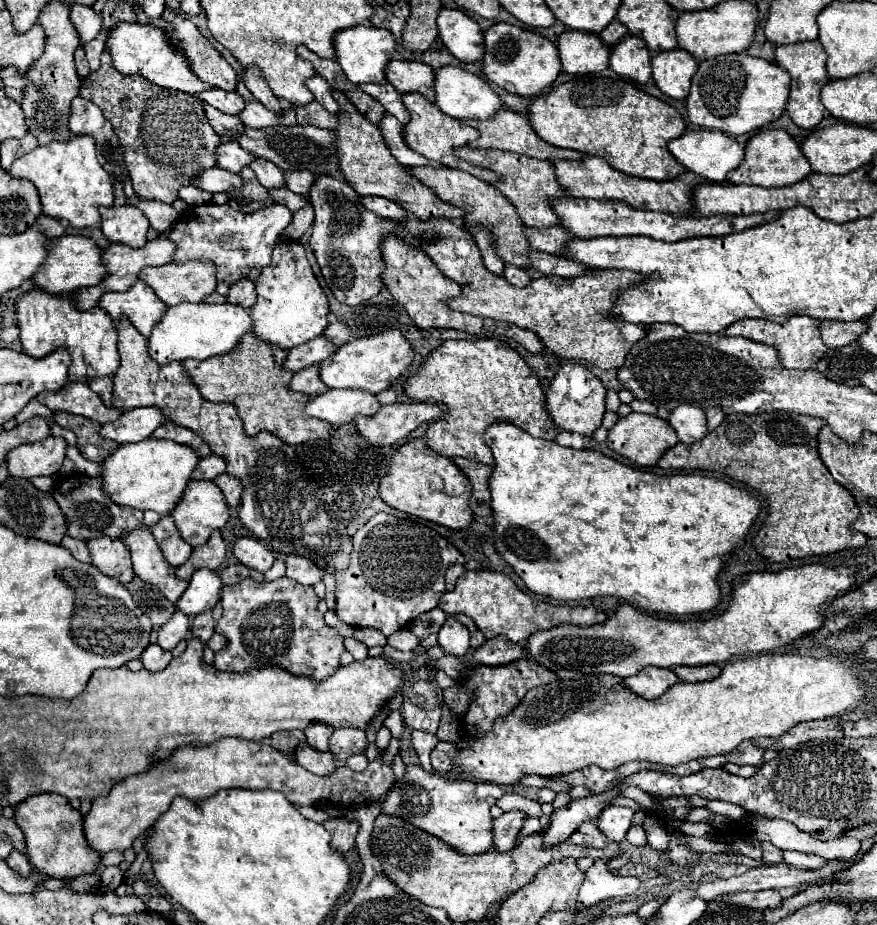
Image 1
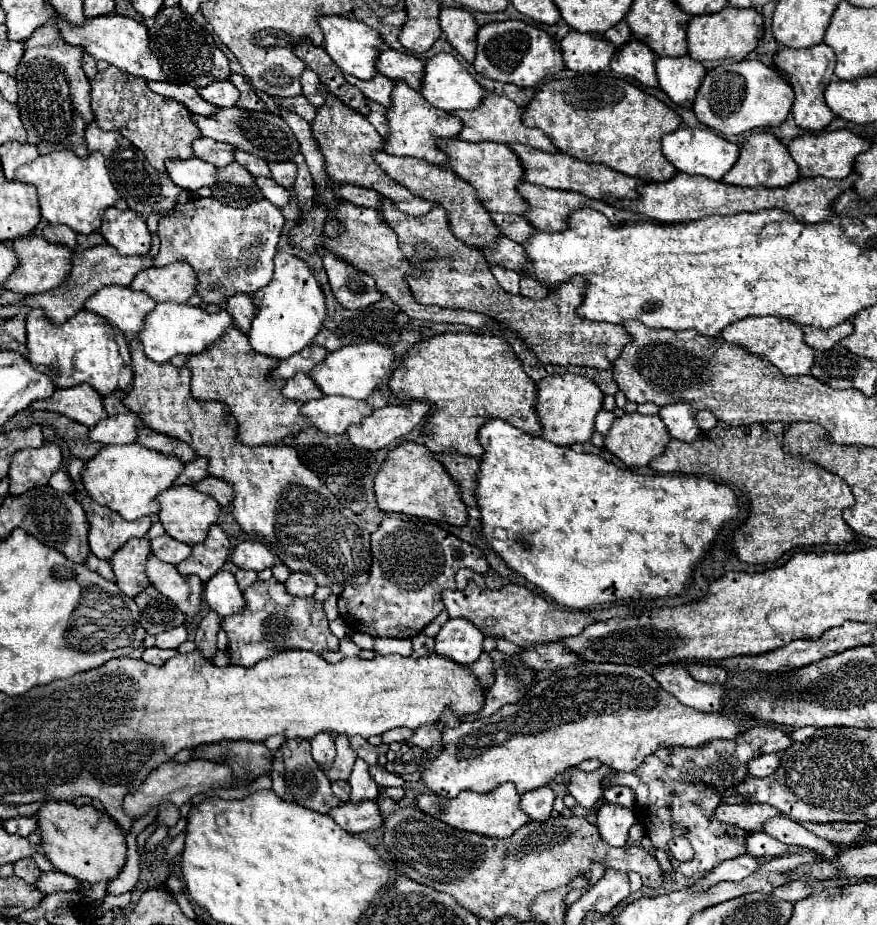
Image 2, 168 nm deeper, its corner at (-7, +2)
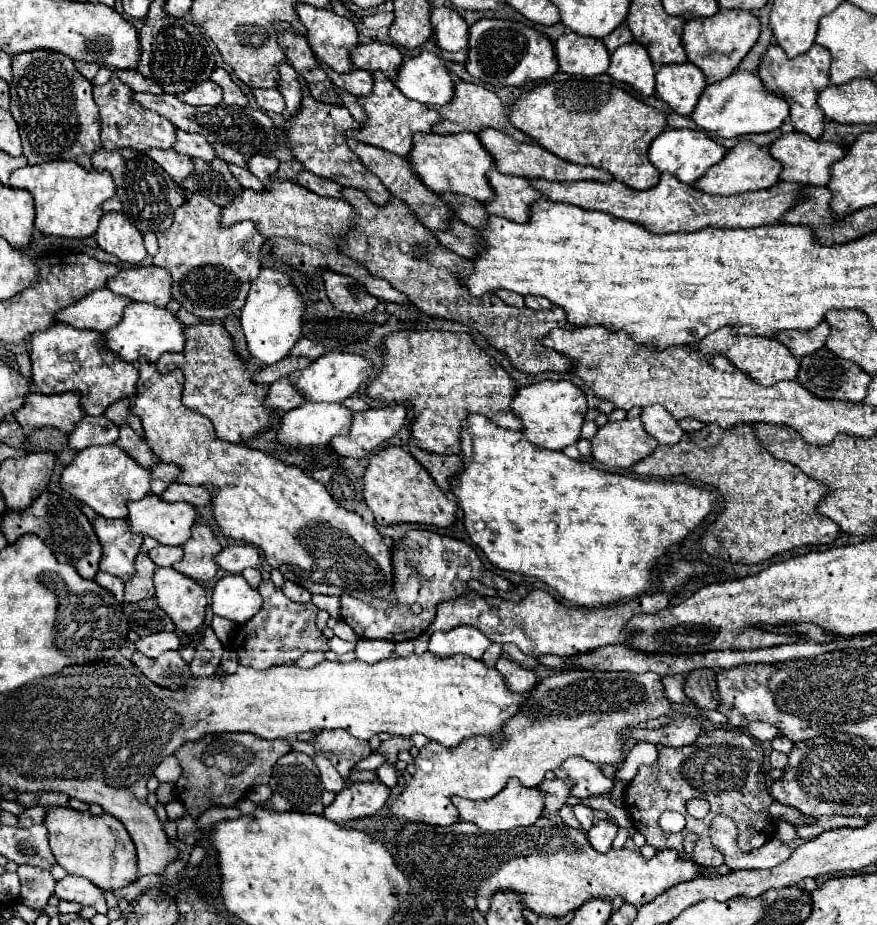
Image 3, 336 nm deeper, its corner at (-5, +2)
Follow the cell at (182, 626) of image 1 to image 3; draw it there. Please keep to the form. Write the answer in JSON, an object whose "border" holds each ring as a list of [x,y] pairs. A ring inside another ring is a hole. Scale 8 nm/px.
{"border":[[[155,632],[149,636],[141,636],[135,642],[135,648],[145,654],[147,658],[157,658],[167,650],[177,650],[181,646],[179,638],[175,632]]]}

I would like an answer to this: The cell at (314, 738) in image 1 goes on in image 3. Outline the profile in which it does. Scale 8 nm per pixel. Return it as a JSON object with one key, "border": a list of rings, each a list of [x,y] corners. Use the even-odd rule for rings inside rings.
{"border":[[[315,756],[315,764],[317,764],[319,772],[321,772],[321,782],[323,782],[325,790],[337,794],[337,792],[341,792],[345,788],[345,780],[341,778],[341,774],[333,768],[333,764],[327,758]]]}

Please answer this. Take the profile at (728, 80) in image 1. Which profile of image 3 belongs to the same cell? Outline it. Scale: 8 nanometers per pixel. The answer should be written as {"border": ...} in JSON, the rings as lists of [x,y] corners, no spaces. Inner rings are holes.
{"border":[[[737,70],[729,78],[723,78],[721,82],[709,84],[695,110],[691,112],[693,122],[719,138],[739,138],[747,134],[763,134],[779,130],[785,118],[789,116],[789,104],[783,98],[777,98],[775,94],[769,94],[763,90],[761,80],[753,72]]]}

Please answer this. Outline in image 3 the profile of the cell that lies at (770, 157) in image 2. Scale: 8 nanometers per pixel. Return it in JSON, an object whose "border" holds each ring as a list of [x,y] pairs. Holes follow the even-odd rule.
{"border":[[[741,140],[735,148],[731,148],[725,154],[725,158],[719,164],[709,168],[709,172],[699,182],[695,182],[693,188],[697,186],[697,190],[707,192],[707,194],[733,196],[733,194],[743,194],[743,192],[751,192],[751,190],[769,188],[769,186],[779,182],[779,174],[781,174],[781,164],[775,158],[769,158],[769,154],[763,152],[759,146],[755,146],[753,142]]]}

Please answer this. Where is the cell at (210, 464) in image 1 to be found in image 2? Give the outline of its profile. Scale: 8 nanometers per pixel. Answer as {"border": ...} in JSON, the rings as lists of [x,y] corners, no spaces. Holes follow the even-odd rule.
{"border":[[[201,456],[201,458],[185,464],[185,470],[183,470],[181,478],[175,480],[175,484],[197,484],[203,478],[207,478],[207,474],[209,474],[209,460]]]}

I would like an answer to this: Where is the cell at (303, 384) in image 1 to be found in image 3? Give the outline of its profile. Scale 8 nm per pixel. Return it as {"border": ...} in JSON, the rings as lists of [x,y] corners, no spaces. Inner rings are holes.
{"border":[[[281,378],[279,382],[269,386],[263,406],[269,410],[281,410],[285,414],[285,412],[301,406],[303,402],[305,402],[305,398],[301,398],[301,394],[297,394],[297,390],[293,390],[289,378]]]}

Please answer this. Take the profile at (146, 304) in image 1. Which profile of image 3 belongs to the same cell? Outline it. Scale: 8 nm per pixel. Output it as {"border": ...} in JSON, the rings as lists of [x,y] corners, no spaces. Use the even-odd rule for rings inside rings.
{"border":[[[99,288],[81,298],[79,302],[67,306],[65,310],[57,312],[55,322],[71,324],[81,330],[105,332],[109,330],[109,326],[117,324],[129,302],[129,298],[121,298],[107,288]]]}

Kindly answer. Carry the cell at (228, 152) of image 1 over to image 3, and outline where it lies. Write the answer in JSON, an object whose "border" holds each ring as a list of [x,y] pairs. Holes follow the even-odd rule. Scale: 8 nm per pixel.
{"border":[[[177,130],[177,140],[173,144],[173,148],[181,154],[187,154],[191,158],[203,158],[203,160],[213,160],[215,154],[211,150],[211,144],[201,138],[201,134],[189,134],[183,130]]]}

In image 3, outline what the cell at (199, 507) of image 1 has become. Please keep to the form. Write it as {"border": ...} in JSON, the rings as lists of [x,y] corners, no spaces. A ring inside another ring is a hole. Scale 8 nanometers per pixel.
{"border":[[[147,494],[137,502],[129,502],[129,530],[133,534],[151,536],[159,544],[183,546],[189,540],[195,522],[195,508],[183,502],[163,502],[155,494]]]}

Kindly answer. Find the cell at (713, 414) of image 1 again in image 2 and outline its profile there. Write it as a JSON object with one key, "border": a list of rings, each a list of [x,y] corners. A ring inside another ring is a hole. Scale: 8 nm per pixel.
{"border":[[[703,410],[703,412],[699,412],[697,414],[697,424],[699,424],[699,428],[701,430],[711,430],[711,428],[715,428],[717,426],[717,418],[715,418],[715,414],[713,412],[707,412],[707,410]]]}

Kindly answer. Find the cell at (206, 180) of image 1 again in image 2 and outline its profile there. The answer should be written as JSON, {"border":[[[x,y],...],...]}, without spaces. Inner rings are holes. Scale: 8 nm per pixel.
{"border":[[[199,158],[171,160],[171,162],[167,162],[167,172],[177,186],[191,190],[191,192],[195,192],[203,186],[211,188],[217,182],[217,168]]]}

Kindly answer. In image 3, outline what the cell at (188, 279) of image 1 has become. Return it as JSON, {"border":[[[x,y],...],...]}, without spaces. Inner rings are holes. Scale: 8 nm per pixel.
{"border":[[[135,266],[121,270],[105,284],[113,294],[121,294],[135,302],[151,302],[165,306],[171,300],[171,278],[167,270],[157,266]]]}

